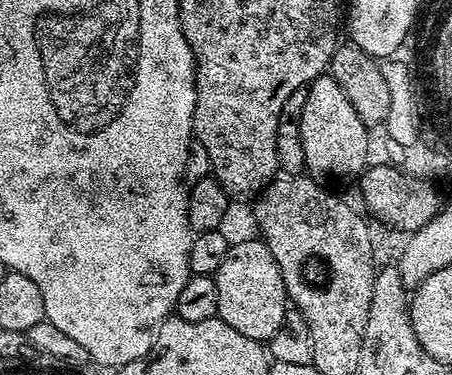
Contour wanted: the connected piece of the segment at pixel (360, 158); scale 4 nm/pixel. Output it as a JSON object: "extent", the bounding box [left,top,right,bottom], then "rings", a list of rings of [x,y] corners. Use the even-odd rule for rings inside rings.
{"extent":[301,72,369,179],"rings":[[[324,72],[306,87],[305,108],[301,108],[301,144],[305,147],[307,170],[316,179],[351,178],[363,173],[368,165],[367,134],[369,127],[353,112],[341,84]]]}

